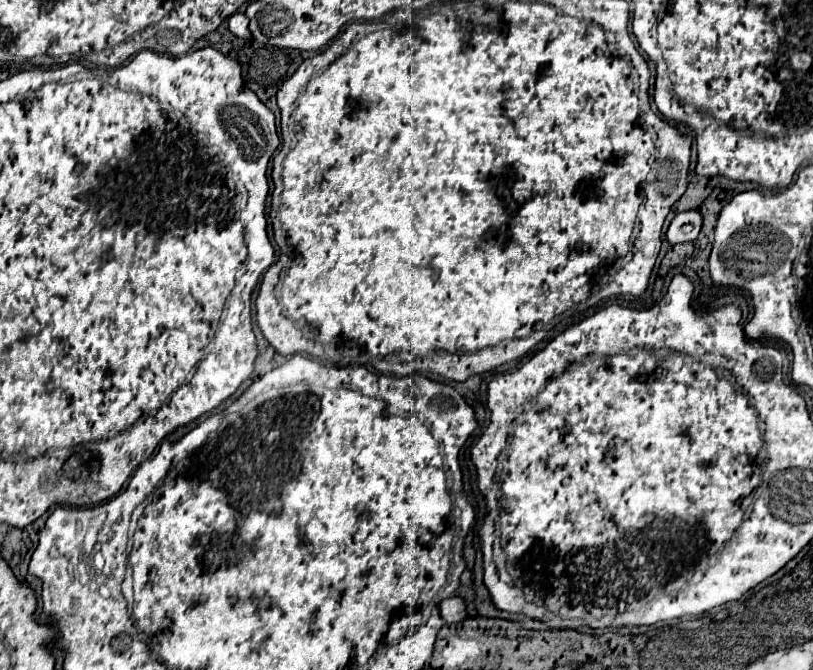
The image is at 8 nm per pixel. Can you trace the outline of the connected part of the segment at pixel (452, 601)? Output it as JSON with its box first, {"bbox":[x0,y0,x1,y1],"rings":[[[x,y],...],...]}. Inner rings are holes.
{"bbox":[439,597,467,623],"rings":[[[449,597],[439,605],[445,623],[461,623],[467,619],[467,605],[461,597]]]}

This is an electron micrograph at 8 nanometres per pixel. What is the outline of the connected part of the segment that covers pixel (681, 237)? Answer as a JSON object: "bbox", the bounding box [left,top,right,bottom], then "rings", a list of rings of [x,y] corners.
{"bbox":[667,211,701,245],"rings":[[[685,211],[685,213],[677,213],[675,219],[671,221],[669,229],[667,229],[667,241],[669,245],[679,245],[679,243],[687,243],[687,241],[695,241],[701,229],[701,215],[699,211]]]}

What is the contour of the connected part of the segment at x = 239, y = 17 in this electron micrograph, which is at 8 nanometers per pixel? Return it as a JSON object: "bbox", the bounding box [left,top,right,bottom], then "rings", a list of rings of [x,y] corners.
{"bbox":[229,13,251,39],"rings":[[[235,13],[231,19],[229,19],[229,31],[239,37],[239,39],[249,39],[251,33],[249,33],[249,19],[243,15],[243,13]]]}

